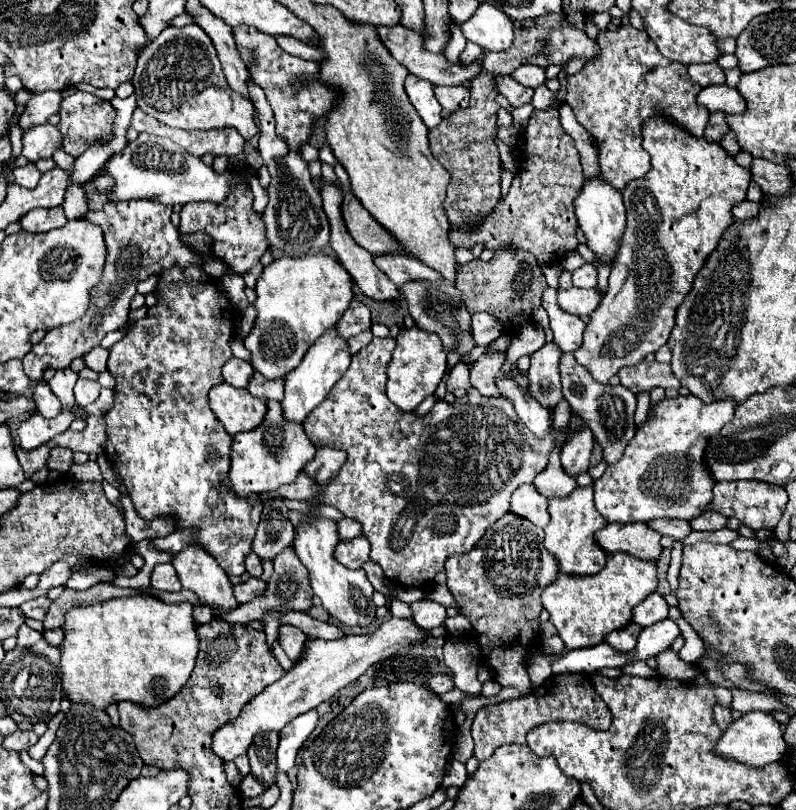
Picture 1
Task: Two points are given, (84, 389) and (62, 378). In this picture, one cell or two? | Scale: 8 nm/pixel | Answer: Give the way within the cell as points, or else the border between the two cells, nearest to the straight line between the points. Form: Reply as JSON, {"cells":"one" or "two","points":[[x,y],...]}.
{"cells":"two","points":[[78,377],[77,383],[74,387],[75,400],[78,401],[79,406],[85,408]]}

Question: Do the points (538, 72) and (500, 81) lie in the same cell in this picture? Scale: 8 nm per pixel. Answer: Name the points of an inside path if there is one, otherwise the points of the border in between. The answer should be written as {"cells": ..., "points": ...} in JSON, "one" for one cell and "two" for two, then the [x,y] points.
{"cells":"two","points":[[511,75],[515,80],[517,80],[517,82],[519,82],[519,84],[534,89]]}

